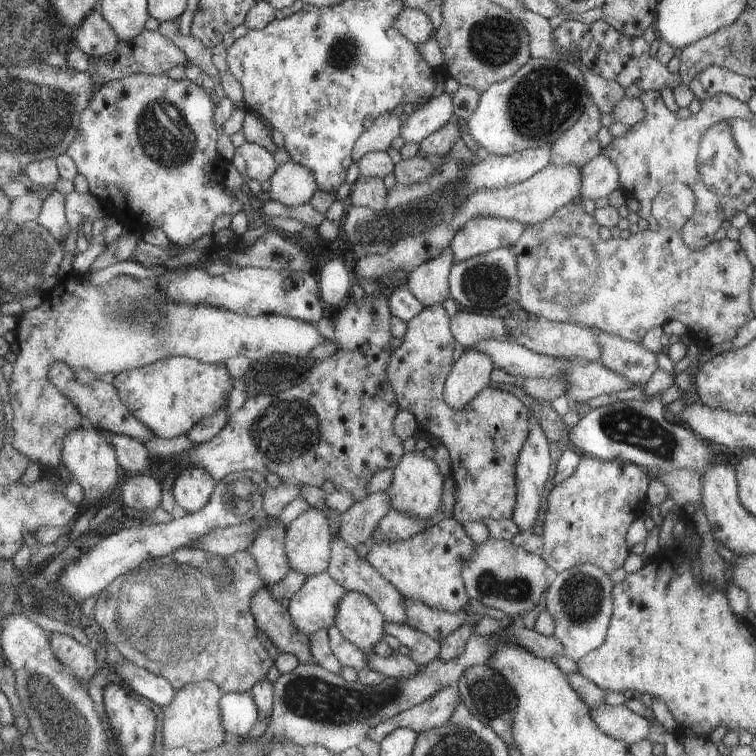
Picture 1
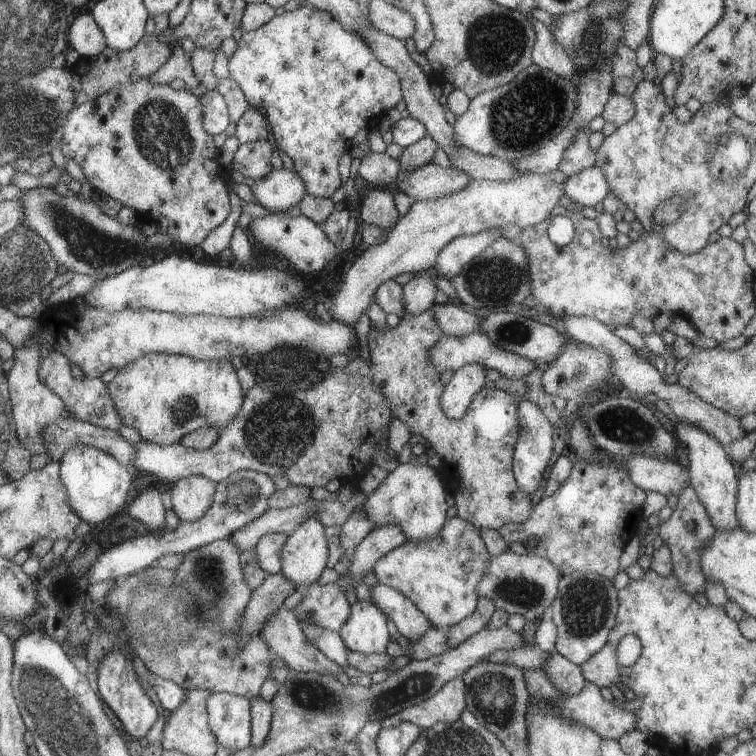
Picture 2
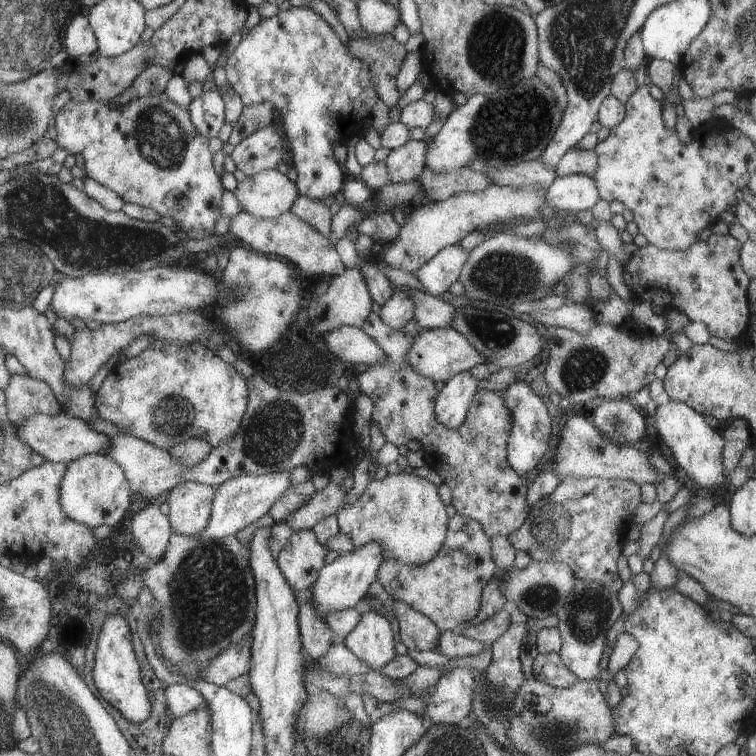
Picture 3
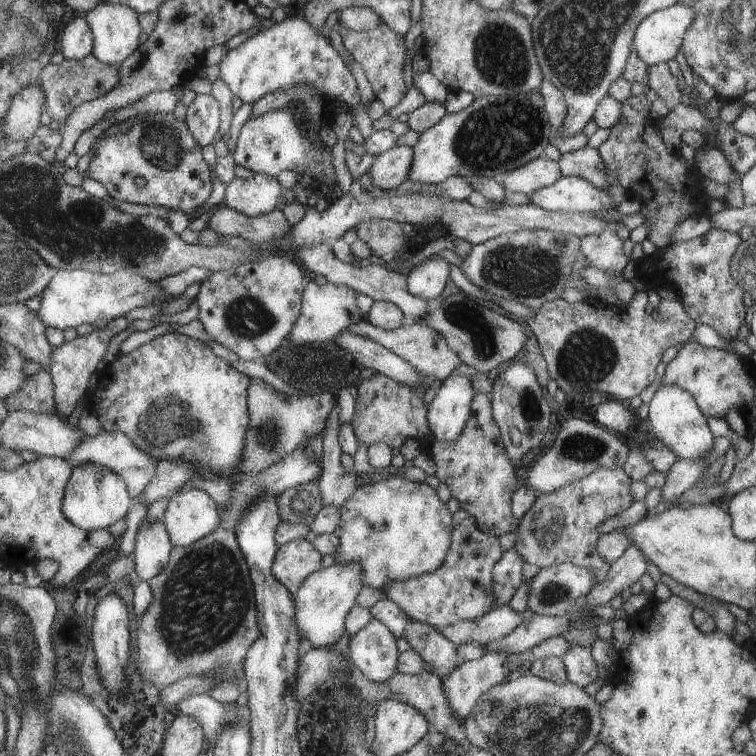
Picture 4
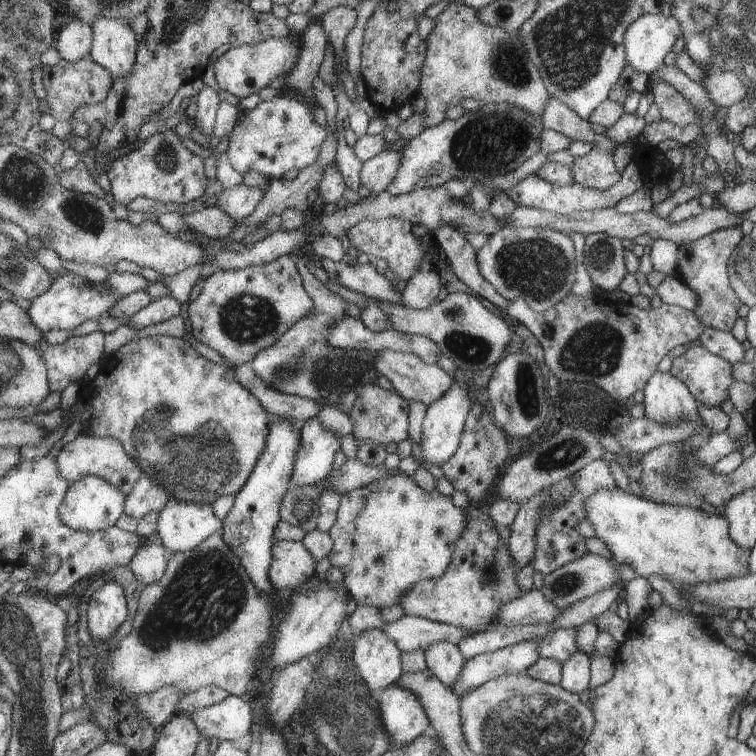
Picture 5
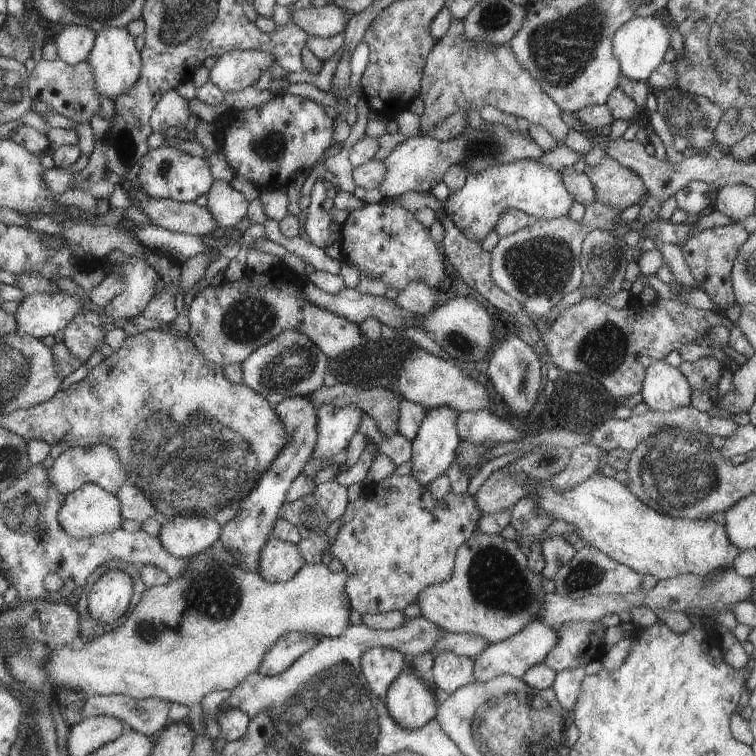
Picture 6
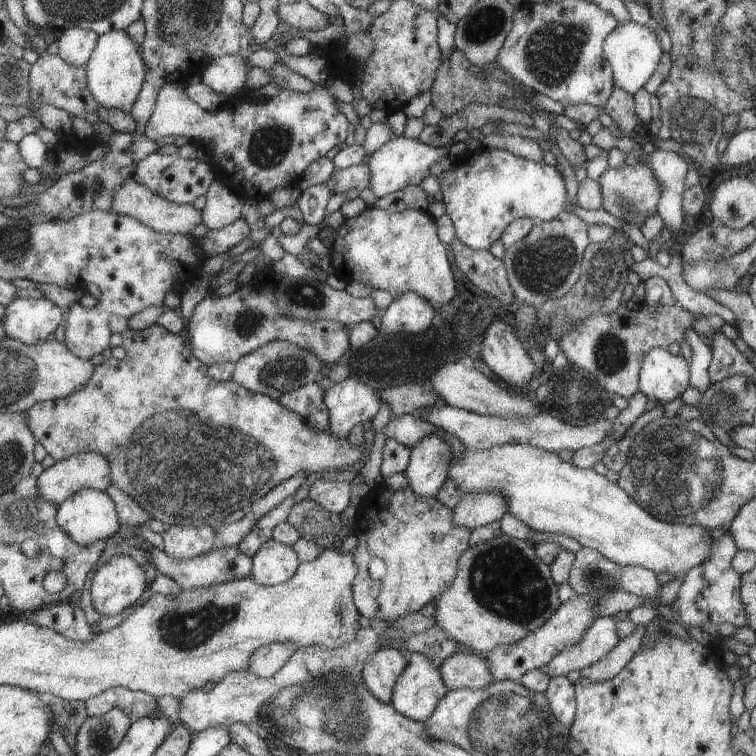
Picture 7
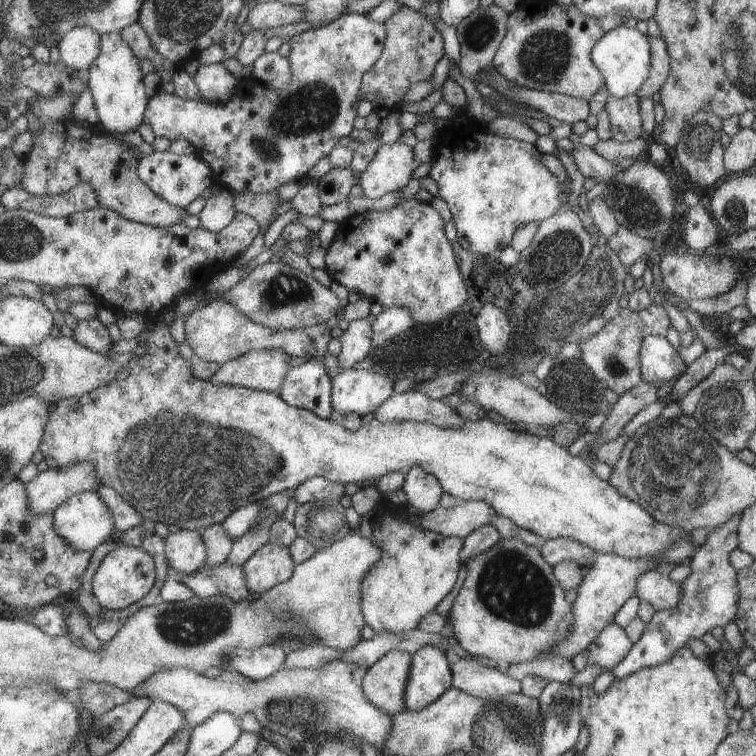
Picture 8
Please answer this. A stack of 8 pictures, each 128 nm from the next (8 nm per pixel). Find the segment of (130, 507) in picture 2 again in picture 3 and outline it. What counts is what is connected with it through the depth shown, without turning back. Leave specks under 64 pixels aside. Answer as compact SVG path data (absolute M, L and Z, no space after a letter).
M154 504L145 505L131 516L131 536L145 556L148 564L162 560L170 536L167 516Z

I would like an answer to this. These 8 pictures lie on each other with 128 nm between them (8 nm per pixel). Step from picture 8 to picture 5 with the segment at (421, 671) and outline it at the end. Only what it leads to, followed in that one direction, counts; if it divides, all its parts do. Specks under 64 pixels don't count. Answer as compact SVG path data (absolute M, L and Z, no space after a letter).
M391 684L383 690L377 702L392 747L407 745L430 730L425 708L412 691Z

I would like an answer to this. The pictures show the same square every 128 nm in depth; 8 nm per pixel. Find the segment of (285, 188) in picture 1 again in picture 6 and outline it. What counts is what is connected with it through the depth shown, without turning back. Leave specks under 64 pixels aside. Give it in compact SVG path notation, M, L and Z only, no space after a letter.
M217 180L209 188L205 208L218 227L232 227L246 216L249 202L228 183Z

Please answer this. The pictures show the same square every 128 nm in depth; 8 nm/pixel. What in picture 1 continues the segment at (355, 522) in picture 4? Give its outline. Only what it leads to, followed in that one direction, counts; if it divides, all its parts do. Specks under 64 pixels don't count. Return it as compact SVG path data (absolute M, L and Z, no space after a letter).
M411 451L401 458L397 466L392 468L393 477L389 486L384 490L391 502L391 509L403 510L413 518L429 518L435 510L439 509L441 500L441 474L433 460L425 458L421 451Z

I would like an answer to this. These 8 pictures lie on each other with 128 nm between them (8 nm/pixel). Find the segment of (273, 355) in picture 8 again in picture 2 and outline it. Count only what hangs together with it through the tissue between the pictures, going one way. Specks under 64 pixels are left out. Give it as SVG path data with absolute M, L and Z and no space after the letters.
M553 170L545 174L525 173L521 176L503 180L503 182L473 180L465 185L465 188L437 198L435 200L415 201L412 200L407 213L399 217L394 229L381 244L369 246L362 254L349 266L349 270L340 275L339 288L326 298L327 313L321 316L324 320L337 321L345 325L353 325L355 320L365 313L374 290L385 280L393 279L394 276L402 273L422 272L428 270L435 264L439 251L445 244L457 236L475 234L481 230L498 228L504 226L518 226L521 229L533 226L547 218L551 210L557 206L561 196L563 196L563 182L567 176L563 176L559 170Z

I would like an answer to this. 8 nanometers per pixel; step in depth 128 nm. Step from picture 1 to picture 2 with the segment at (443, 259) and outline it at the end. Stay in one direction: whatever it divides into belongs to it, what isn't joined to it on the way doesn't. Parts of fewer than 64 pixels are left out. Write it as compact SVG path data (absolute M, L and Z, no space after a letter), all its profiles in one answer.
M432 267L425 272L426 274L419 272L401 286L401 300L403 300L401 304L405 308L403 313L417 314L429 309L434 303L437 286L433 279L437 277L437 274Z

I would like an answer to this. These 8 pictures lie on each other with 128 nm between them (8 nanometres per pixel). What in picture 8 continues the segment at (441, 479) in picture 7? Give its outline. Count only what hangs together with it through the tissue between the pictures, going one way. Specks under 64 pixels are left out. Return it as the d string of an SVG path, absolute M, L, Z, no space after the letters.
M411 466L404 474L402 491L406 504L416 512L428 513L433 510L442 496L441 483L434 475L427 474L421 466Z

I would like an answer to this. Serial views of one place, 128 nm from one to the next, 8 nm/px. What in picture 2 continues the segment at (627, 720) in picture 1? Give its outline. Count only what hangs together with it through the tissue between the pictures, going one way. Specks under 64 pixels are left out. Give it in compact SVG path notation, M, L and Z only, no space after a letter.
M585 681L585 688L579 694L559 698L563 718L581 722L603 739L618 741L623 734L634 731L638 726L638 715L621 710L611 701L604 700L595 684Z

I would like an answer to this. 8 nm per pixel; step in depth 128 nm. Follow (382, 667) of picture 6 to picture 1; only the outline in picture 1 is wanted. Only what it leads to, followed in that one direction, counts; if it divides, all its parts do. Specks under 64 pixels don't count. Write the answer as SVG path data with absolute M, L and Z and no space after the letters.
M345 590L337 602L335 626L345 640L365 653L383 636L383 615L377 612L374 602L367 595L355 590Z

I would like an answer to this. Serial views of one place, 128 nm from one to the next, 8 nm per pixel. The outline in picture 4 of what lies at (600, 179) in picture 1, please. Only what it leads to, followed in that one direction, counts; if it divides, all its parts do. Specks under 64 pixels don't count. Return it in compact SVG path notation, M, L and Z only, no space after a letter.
M561 175L553 184L527 195L530 202L546 211L586 213L607 210L613 200L607 192L586 179Z

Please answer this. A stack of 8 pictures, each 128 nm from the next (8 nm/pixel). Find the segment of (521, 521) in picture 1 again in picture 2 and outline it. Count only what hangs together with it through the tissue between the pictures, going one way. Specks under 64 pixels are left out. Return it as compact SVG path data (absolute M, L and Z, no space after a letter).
M519 400L517 404L517 422L519 432L515 446L513 446L512 473L517 488L527 495L527 498L533 496L533 492L539 487L541 476L545 467L552 463L553 452L551 452L551 424L538 405L529 402L529 400Z

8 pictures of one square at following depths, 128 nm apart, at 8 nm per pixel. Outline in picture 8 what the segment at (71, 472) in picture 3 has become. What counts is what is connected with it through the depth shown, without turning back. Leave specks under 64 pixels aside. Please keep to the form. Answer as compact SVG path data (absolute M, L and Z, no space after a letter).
M83 491L66 498L66 501L51 513L51 526L53 532L69 548L75 551L92 551L110 537L114 530L114 515L96 491Z

